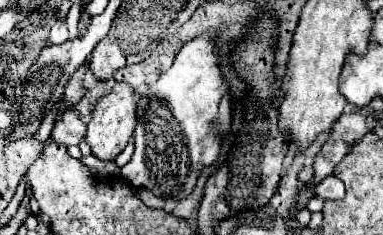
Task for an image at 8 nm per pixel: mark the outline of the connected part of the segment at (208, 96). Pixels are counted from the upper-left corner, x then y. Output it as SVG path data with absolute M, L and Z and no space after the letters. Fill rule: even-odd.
M205 33L201 37L195 37L189 41L179 55L175 57L171 69L163 73L157 83L153 83L139 99L137 107L137 127L135 127L135 153L131 161L121 167L121 175L133 185L133 187L145 187L153 191L157 197L169 197L173 201L179 201L187 197L195 181L205 165L215 163L223 135L229 131L231 123L231 97L227 91L227 85L221 77L221 71L217 67L217 55L213 45L215 33Z

